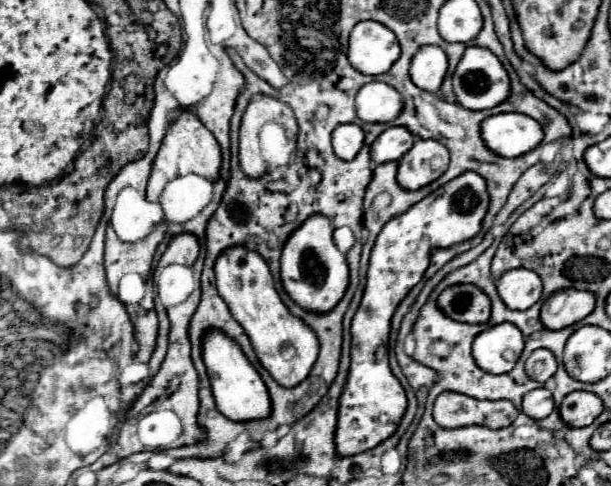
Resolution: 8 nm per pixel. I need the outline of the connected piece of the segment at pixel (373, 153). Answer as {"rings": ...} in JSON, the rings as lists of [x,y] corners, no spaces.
{"rings":[[[388,127],[370,145],[370,159],[378,165],[398,161],[414,143],[414,135],[404,127]]]}

